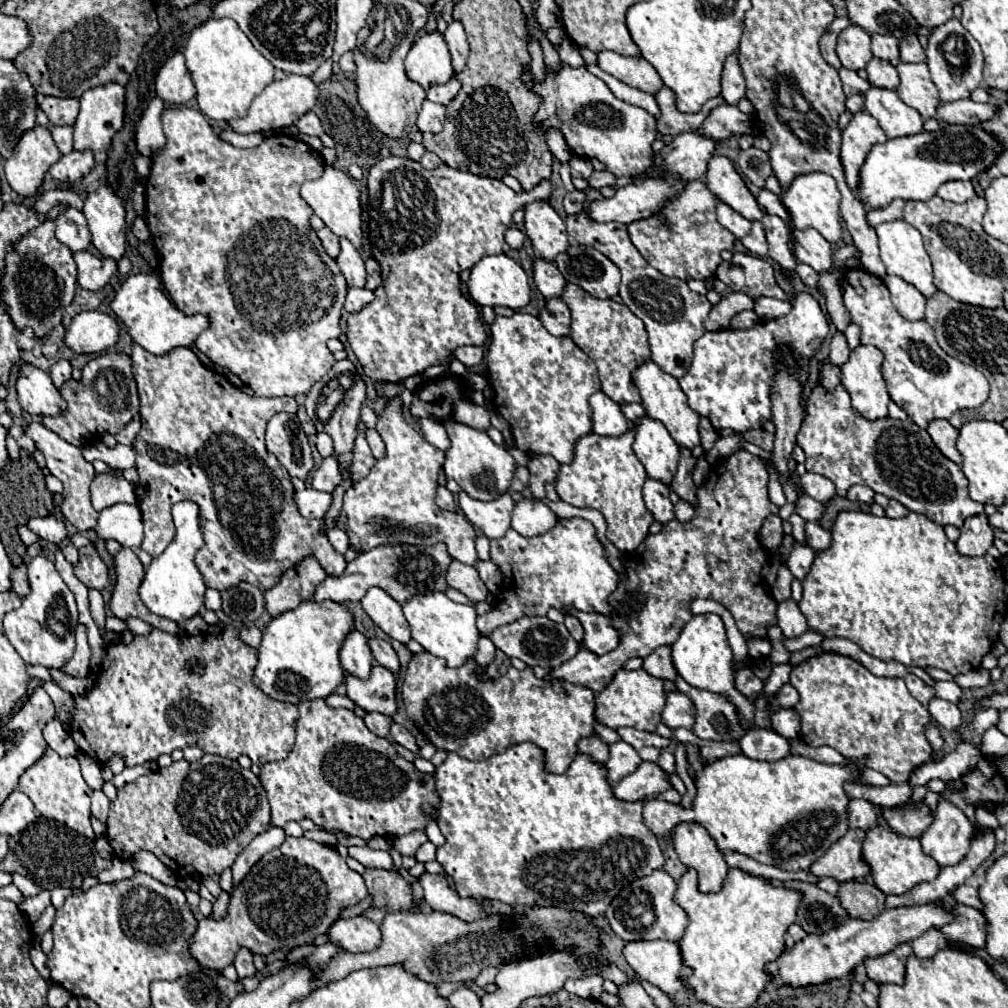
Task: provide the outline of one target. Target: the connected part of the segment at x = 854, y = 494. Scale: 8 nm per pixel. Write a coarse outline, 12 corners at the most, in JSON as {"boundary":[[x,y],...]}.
{"boundary":[[851,486],[849,500],[873,504],[875,492],[869,486]]}

